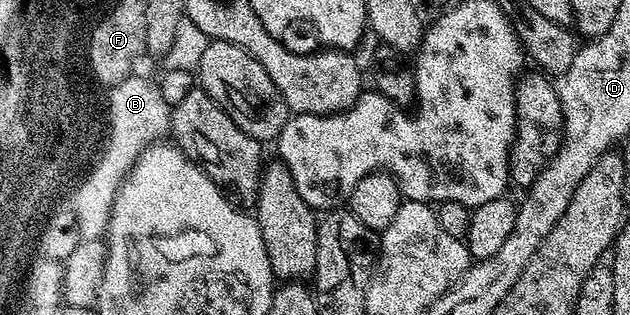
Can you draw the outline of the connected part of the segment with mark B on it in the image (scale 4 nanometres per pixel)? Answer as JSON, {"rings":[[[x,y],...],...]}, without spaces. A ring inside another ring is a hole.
{"rings":[[[130,76],[116,86],[111,87],[111,126],[114,135],[111,137],[111,147],[107,150],[103,163],[91,178],[91,192],[93,186],[101,190],[101,220],[105,214],[105,224],[99,224],[99,230],[106,235],[107,225],[111,219],[111,209],[123,181],[127,179],[135,161],[143,155],[148,146],[158,143],[162,134],[168,133],[171,125],[171,107],[165,104],[165,96],[161,96],[158,81],[147,78]]]}

